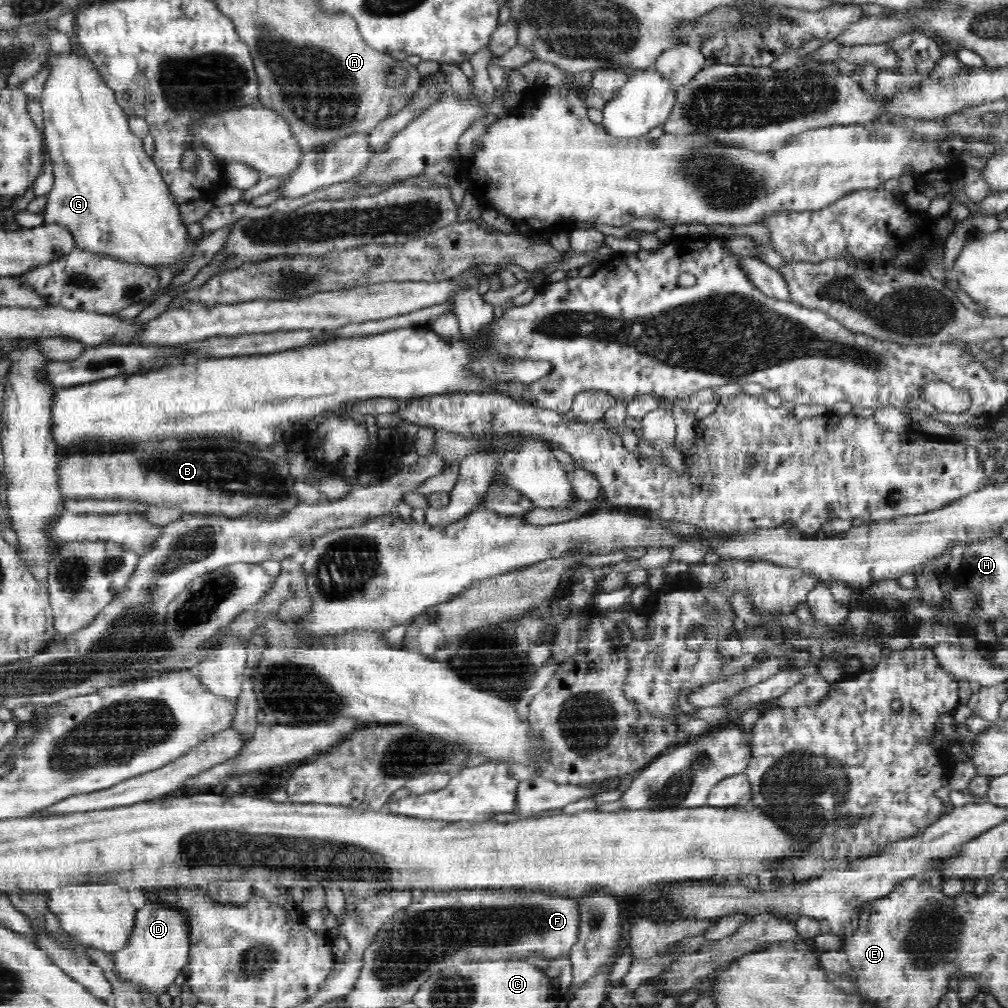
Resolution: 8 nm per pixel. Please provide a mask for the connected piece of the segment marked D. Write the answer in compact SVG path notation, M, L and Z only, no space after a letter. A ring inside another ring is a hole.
M144 904L137 910L137 920L133 932L130 935L129 943L121 951L113 953L113 964L117 978L123 982L131 982L134 986L143 986L152 996L159 996L167 992L168 986L174 984L176 976L187 965L189 959L190 941L188 939L187 923L179 911L168 908L154 908L154 904Z

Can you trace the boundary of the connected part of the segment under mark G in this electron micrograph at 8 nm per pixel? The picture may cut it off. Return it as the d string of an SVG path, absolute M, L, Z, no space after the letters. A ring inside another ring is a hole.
M76 52L70 54L60 54L60 56L50 56L50 76L46 78L44 91L41 96L41 105L44 111L44 137L48 144L48 155L52 162L53 174L55 181L51 191L47 194L47 208L44 213L44 224L62 224L69 228L72 233L76 246L82 250L93 253L113 256L114 259L129 261L134 264L153 265L154 268L166 265L178 265L178 270L174 276L180 273L183 267L190 261L193 256L194 247L198 240L189 240L187 238L186 227L181 222L178 211L179 206L175 204L174 197L171 195L167 184L164 182L160 171L154 164L153 157L148 156L143 148L143 142L140 142L138 136L134 136L128 126L128 115L124 114L121 106L116 102L116 94L112 88L105 84L93 60L88 60L86 56L78 56Z

